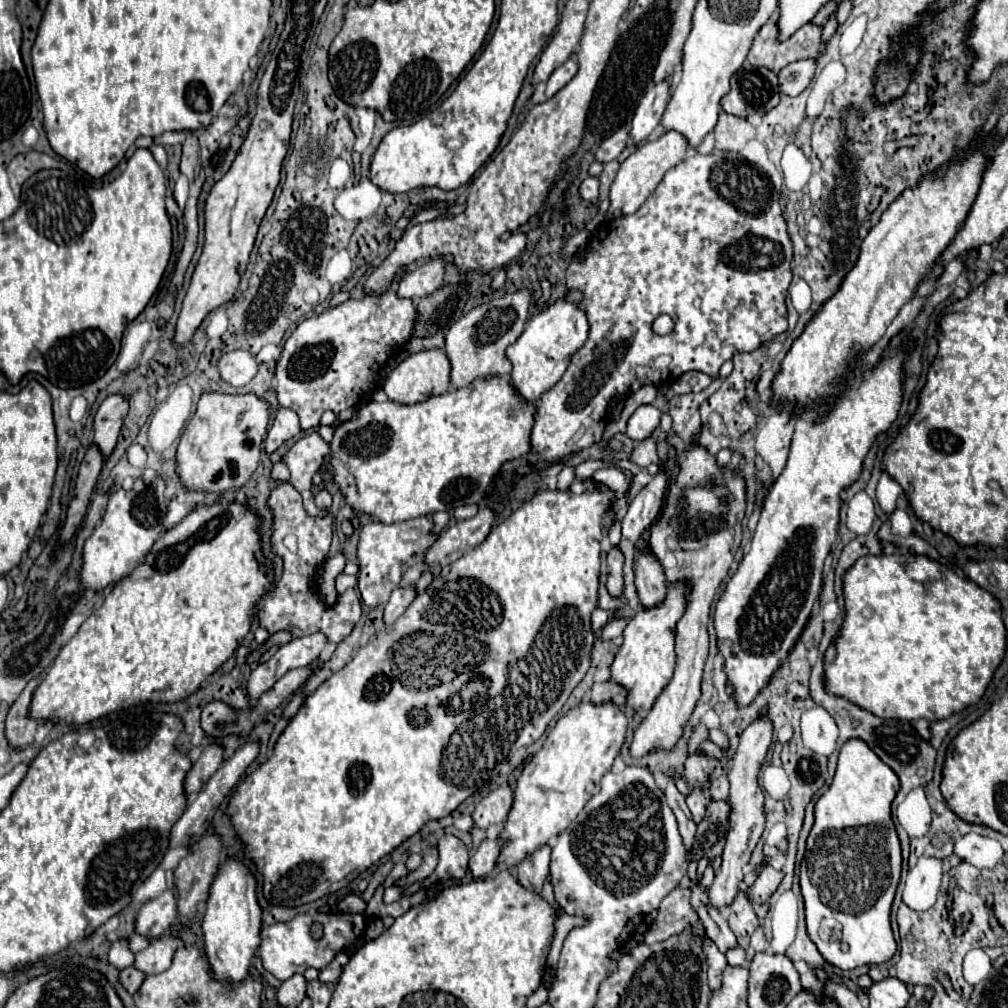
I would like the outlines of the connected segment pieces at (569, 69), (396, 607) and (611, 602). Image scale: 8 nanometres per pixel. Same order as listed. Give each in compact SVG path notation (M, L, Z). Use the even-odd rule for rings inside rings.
M575 57L567 59L559 69L555 69L553 75L551 75L549 81L547 81L547 89L545 89L547 99L553 97L559 89L563 89L563 87L577 75L577 71L579 71L579 65L577 65L577 59L575 59Z
M409 585L409 587L399 587L391 593L391 599L385 607L385 623L391 625L397 617L401 617L405 613L405 609L409 607L409 603L415 599L417 595L417 589L415 585Z
M601 583L601 589L599 589L599 607L605 609L605 611L615 611L615 609L619 609L621 605L623 605L623 601L609 597L607 589L605 589L603 583Z

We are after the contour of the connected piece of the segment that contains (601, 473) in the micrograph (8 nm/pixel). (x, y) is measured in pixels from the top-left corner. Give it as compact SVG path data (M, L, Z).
M604 467L598 469L592 475L592 479L595 482L600 481L601 484L608 486L617 499L624 495L631 483L630 478L618 468Z

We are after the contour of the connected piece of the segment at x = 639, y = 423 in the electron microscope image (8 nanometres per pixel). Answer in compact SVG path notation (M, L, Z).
M643 405L627 421L627 433L625 435L629 439L635 439L641 443L653 435L653 431L659 427L659 423L661 423L661 411L655 409L653 405Z

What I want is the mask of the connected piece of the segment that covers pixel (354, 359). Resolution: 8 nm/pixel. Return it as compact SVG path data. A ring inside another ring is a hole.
M387 289L387 291L381 291L381 293L367 293L367 295L363 295L361 299L349 299L349 301L345 301L345 303L337 305L337 307L325 309L325 311L323 311L321 315L317 315L317 317L309 317L309 319L301 321L301 323L297 325L297 329L291 333L291 337L285 341L283 353L281 353L279 361L277 361L277 369L275 369L275 381L277 381L277 387L275 387L275 391L277 391L279 405L285 407L285 409L293 409L293 411L299 415L299 419L301 419L301 429L303 429L303 431L313 429L313 427L319 427L319 419L321 419L321 415L323 415L325 411L333 411L335 415L339 415L341 411L345 411L345 409L357 405L361 399L365 399L365 397L369 395L371 387L379 381L381 369L385 369L391 361L395 361L395 357L399 355L399 353L395 353L395 351L403 349L405 343L413 337L413 325L415 325L415 319L417 319L417 307L415 307L415 303L413 303L411 299L399 297L393 289Z

